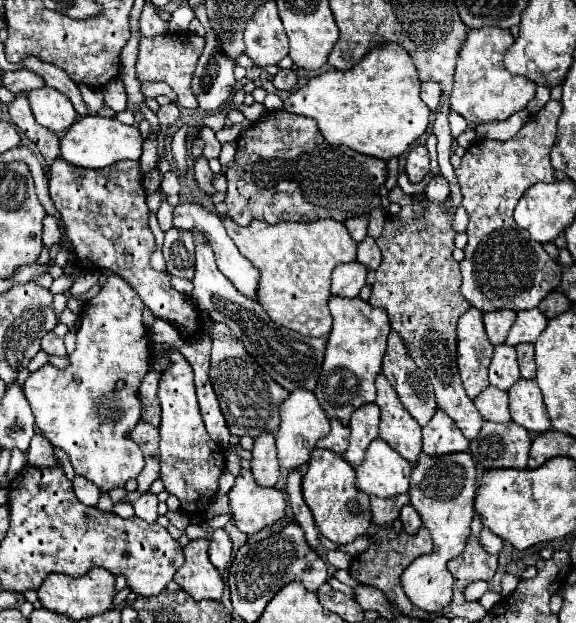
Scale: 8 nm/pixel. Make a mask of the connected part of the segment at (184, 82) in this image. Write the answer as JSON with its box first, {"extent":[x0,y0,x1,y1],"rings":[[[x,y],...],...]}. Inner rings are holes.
{"extent":[136,33,204,109],"rings":[[[196,33],[188,35],[158,35],[156,39],[146,39],[140,35],[140,53],[136,63],[136,77],[140,83],[146,81],[164,81],[168,83],[174,93],[178,95],[178,104],[186,109],[196,109],[198,103],[190,91],[190,79],[194,73],[194,67],[198,63],[198,57],[204,49],[204,37]]]}

